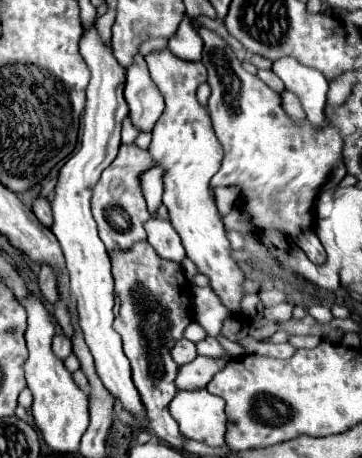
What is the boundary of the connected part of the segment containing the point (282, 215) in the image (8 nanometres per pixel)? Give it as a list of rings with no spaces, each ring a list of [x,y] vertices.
[[[193,19],[193,27],[203,39],[201,61],[207,65],[207,83],[211,87],[209,115],[223,147],[221,167],[209,185],[235,185],[243,191],[243,209],[251,217],[253,231],[281,231],[295,239],[313,223],[313,199],[341,161],[343,139],[329,117],[327,127],[321,131],[309,121],[295,125],[283,111],[279,93],[245,71],[217,33],[203,27],[197,19]]]

